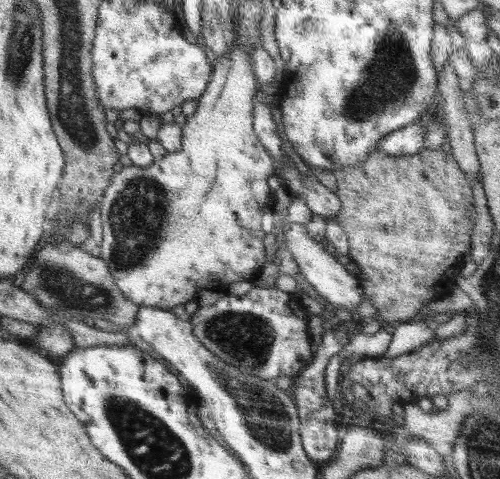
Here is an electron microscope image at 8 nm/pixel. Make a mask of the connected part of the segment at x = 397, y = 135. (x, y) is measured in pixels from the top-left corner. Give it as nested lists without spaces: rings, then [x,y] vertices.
[[[423,120],[417,121],[383,137],[379,140],[376,151],[387,155],[411,155],[421,152],[425,149],[423,123]]]

